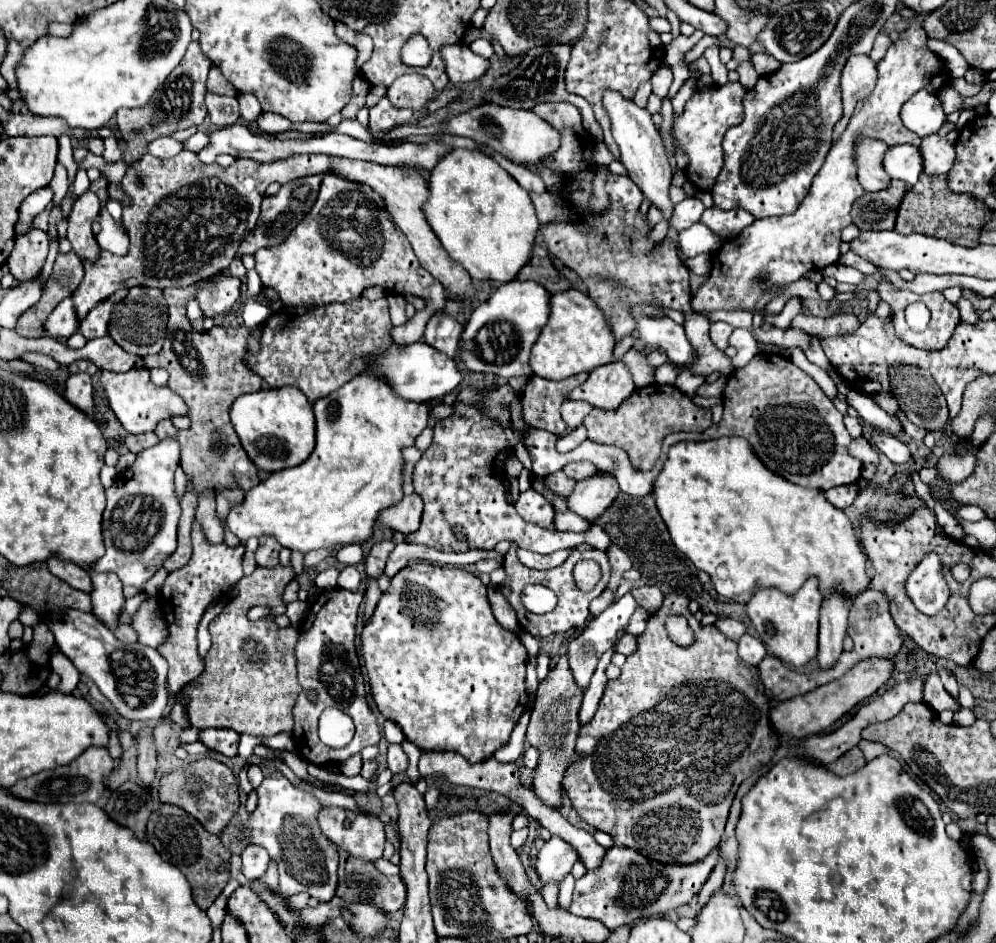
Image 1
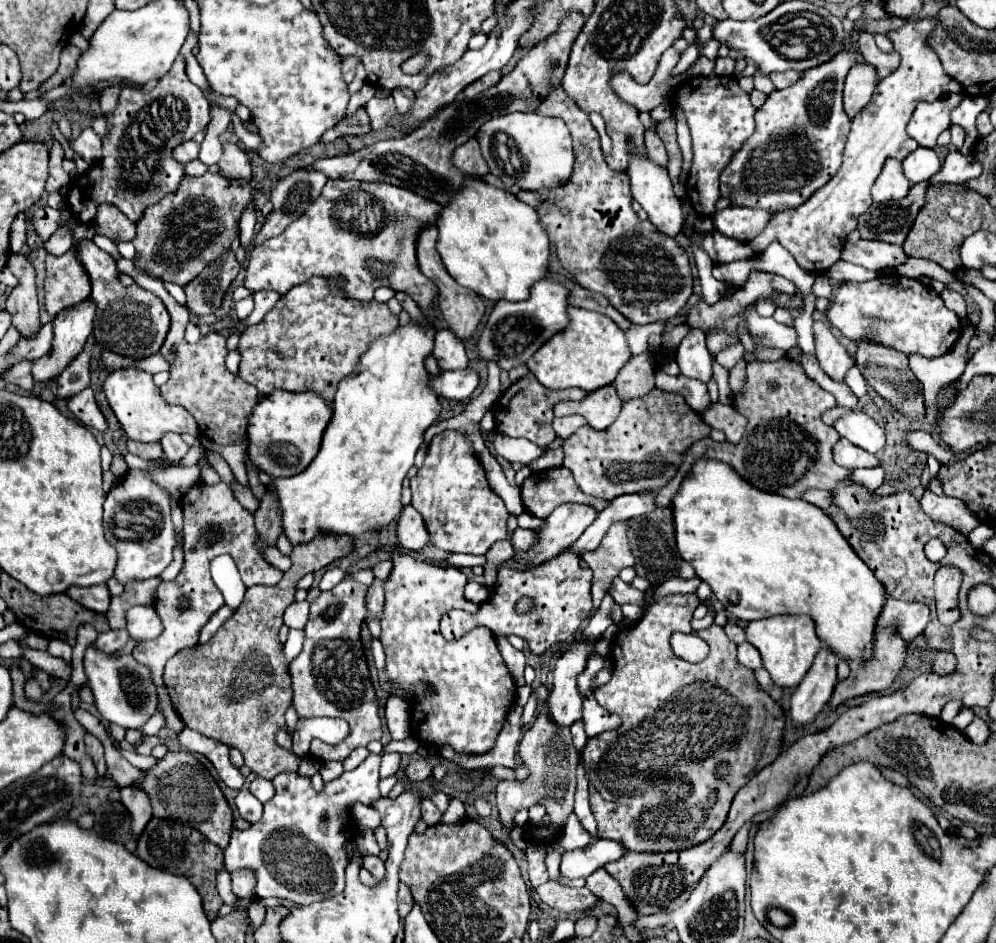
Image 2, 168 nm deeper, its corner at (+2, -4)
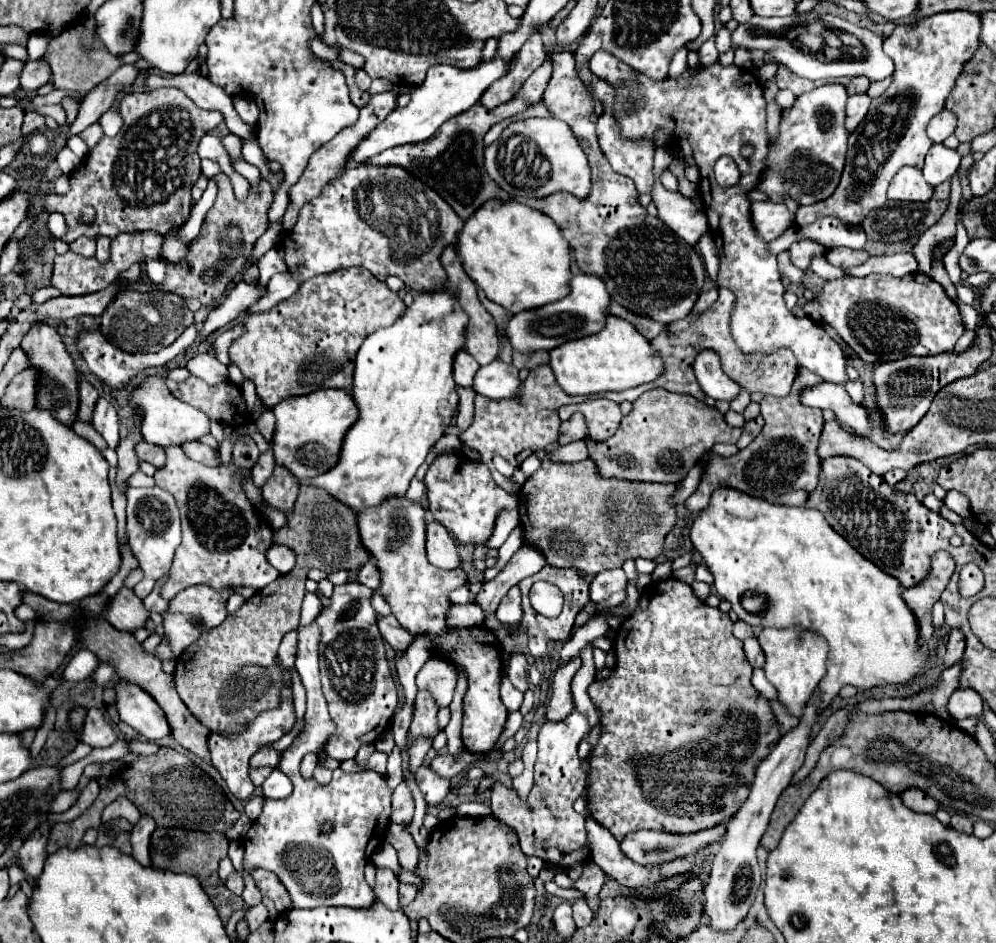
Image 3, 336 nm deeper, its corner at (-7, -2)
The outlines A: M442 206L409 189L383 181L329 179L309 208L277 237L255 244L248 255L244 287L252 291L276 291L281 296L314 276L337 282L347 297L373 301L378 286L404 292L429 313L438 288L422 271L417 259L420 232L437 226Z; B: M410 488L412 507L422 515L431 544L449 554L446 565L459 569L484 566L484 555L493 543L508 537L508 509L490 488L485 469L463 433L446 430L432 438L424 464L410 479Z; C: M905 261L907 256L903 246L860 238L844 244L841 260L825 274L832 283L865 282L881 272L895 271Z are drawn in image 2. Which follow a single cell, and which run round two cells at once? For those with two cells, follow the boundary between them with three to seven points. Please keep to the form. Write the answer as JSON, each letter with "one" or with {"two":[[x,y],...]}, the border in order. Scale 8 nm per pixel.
{"A":"one","B":{"two":[[449,554],[458,552],[483,556]]},"C":{"two":[[841,260],[860,264],[879,273]]}}

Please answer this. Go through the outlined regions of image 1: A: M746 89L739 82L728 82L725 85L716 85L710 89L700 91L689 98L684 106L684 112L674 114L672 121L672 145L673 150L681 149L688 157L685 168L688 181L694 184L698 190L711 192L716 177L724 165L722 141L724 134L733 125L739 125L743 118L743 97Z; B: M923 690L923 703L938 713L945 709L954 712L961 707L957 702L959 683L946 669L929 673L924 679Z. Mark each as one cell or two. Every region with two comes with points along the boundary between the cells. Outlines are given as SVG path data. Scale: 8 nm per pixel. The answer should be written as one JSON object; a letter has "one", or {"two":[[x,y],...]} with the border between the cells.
{"A":"one","B":{"two":[[937,672],[943,688],[956,700]]}}

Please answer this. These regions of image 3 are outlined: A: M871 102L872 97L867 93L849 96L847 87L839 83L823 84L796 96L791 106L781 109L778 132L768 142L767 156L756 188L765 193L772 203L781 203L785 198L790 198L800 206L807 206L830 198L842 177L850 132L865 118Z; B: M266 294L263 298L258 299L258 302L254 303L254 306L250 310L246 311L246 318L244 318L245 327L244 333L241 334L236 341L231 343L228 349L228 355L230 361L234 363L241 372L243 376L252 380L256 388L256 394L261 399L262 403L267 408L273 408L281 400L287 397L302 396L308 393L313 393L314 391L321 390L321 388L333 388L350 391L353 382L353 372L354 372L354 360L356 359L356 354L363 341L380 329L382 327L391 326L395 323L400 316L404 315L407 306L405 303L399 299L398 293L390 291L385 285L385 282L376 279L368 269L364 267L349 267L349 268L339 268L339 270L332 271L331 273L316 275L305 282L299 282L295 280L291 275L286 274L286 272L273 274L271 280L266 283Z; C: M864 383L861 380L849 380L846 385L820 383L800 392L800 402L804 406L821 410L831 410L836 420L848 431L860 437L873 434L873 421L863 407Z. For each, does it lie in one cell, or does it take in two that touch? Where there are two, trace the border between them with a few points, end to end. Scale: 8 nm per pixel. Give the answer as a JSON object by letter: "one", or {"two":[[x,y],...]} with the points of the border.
{"A":{"two":[[850,96],[846,101],[844,122],[844,126],[849,132]]},"B":{"two":[[300,282],[294,293],[281,300],[268,311],[246,316]]},"C":{"two":[[844,385],[847,394],[854,401],[861,404]]}}

